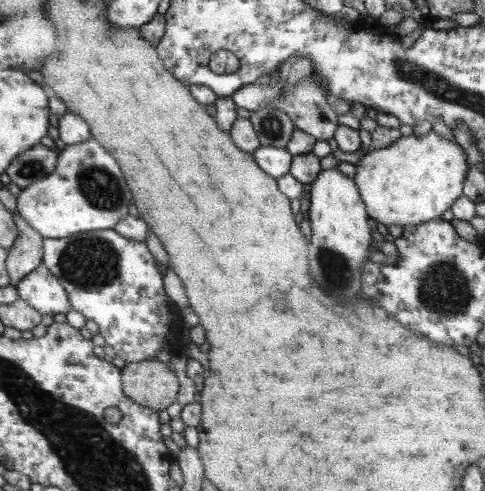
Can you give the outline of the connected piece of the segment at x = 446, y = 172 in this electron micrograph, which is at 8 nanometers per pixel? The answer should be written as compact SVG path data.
M433 130L424 136L412 134L402 136L390 146L370 149L356 164L354 181L359 186L363 203L367 204L368 216L384 226L419 225L429 220L438 219L450 210L456 199L463 195L468 172L468 160L462 145L443 139Z

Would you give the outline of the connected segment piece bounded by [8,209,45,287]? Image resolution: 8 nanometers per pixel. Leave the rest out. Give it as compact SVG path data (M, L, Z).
M17 209L14 220L18 224L20 236L10 250L8 268L12 275L12 285L17 287L31 272L45 264L45 241L38 238L37 230Z

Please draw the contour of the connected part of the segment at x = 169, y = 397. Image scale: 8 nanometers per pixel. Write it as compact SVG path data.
M156 359L127 363L123 377L125 393L136 404L159 411L177 402L178 378L166 363Z

